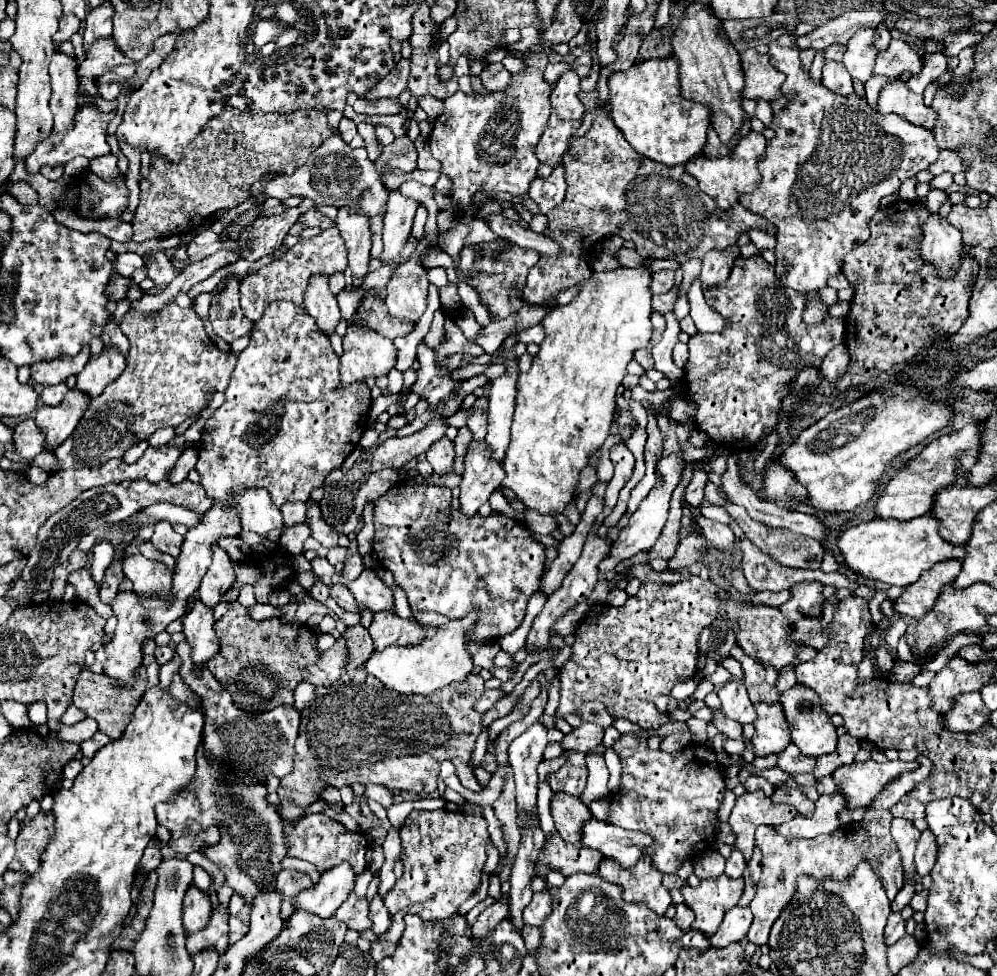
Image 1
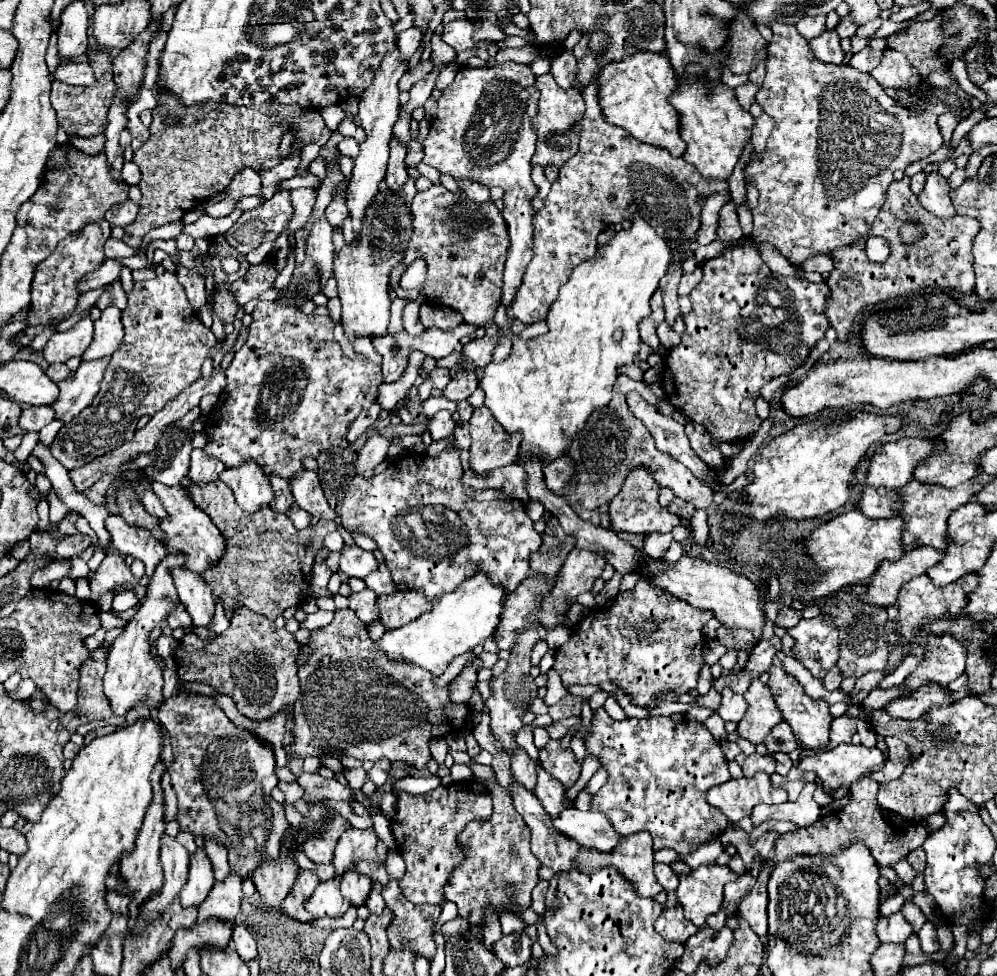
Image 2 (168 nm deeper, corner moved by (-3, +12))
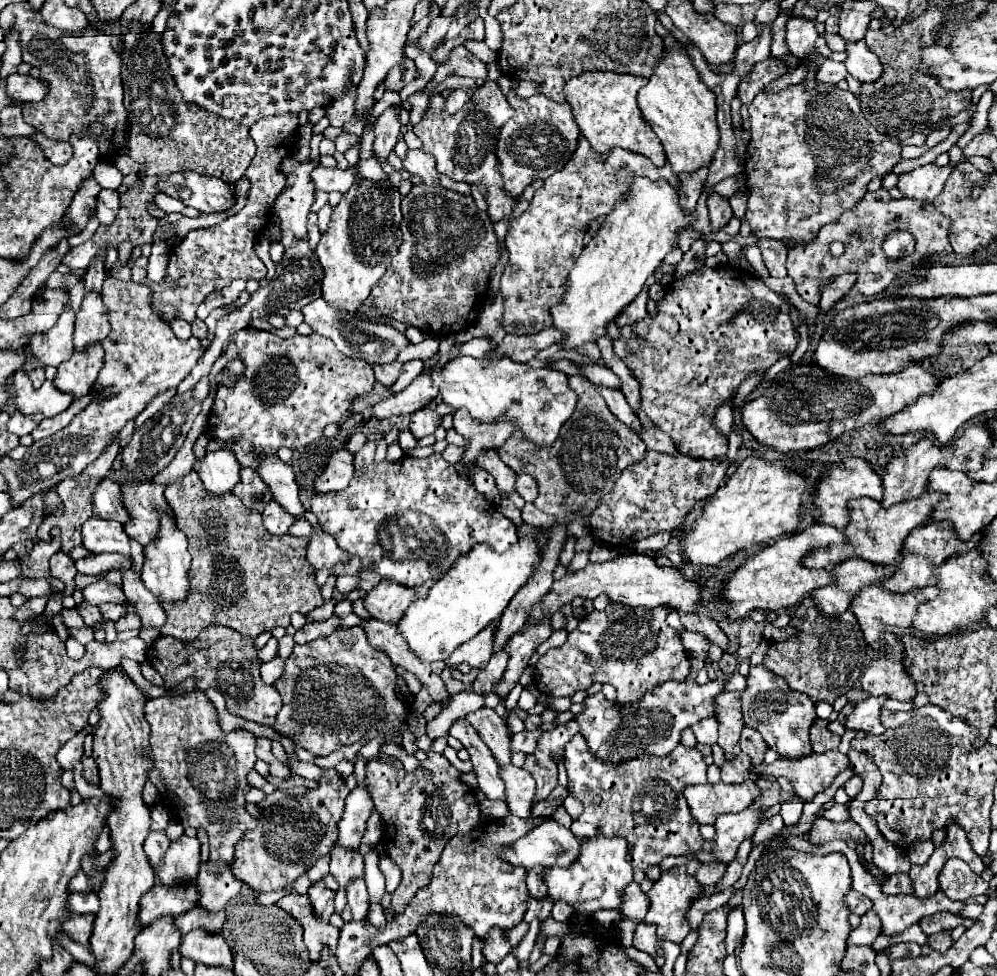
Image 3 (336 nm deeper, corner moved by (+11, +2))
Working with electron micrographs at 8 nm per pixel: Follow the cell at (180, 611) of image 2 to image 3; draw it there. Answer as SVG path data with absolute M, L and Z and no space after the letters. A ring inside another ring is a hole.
M124 570L122 578L124 578L122 590L124 590L126 598L132 602L134 610L138 612L138 616L142 620L142 628L160 630L166 622L166 612L154 598L154 594L150 594L146 590L146 586L140 582L140 578L132 570Z

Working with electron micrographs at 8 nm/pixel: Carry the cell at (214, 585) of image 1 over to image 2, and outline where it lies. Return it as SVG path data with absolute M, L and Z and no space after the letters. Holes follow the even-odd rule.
M154 482L152 490L160 498L162 506L168 512L166 518L158 520L158 528L166 534L162 544L168 548L168 554L184 554L186 556L186 568L192 572L204 574L208 564L216 562L224 554L226 544L224 544L224 538L220 536L218 528L212 524L210 516L192 502L192 496L184 486L180 486L180 484L164 486L160 482Z

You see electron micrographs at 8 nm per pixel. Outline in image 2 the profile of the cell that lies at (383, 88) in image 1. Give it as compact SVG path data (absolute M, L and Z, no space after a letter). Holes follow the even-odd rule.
M412 26L410 30L406 30L406 32L402 32L398 36L398 48L400 48L402 56L404 56L402 60L408 60L418 50L420 40L422 40L422 32L416 26Z

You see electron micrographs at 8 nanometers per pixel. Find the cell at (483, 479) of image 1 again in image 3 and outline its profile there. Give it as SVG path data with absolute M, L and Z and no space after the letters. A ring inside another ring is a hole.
M456 410L454 428L468 442L464 446L464 456L462 456L464 464L476 464L476 458L480 454L500 448L514 432L512 422L498 422L498 424L482 426L480 422L474 422L470 414L466 414L466 410Z

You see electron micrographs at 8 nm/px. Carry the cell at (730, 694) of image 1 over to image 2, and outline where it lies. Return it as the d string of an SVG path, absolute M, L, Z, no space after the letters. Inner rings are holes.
M724 688L724 692L722 692L722 702L720 702L716 714L718 714L724 722L736 722L736 724L738 724L738 722L742 720L742 716L744 716L746 708L748 708L748 704L746 704L744 696L734 694L730 688Z

